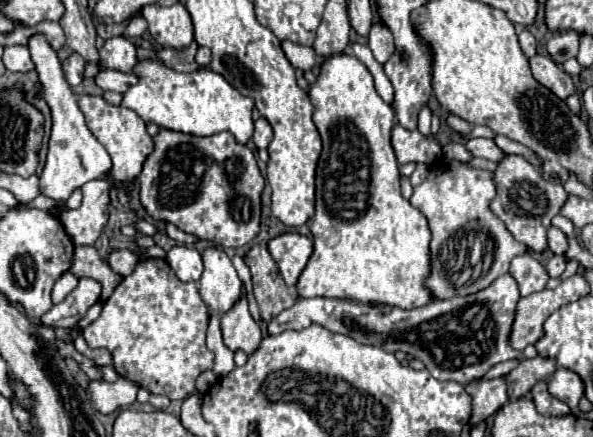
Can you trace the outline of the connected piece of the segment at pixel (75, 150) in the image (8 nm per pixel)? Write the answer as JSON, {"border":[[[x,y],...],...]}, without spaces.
{"border":[[[35,33],[29,37],[27,43],[31,51],[31,59],[35,63],[35,69],[39,73],[41,81],[41,93],[47,105],[51,107],[53,113],[53,131],[49,139],[49,153],[47,153],[47,163],[41,173],[41,193],[57,199],[57,201],[67,201],[69,195],[79,189],[83,183],[93,181],[93,179],[109,179],[111,171],[111,157],[105,151],[105,147],[91,135],[91,131],[85,125],[83,111],[79,109],[77,97],[73,95],[69,83],[63,77],[63,65],[57,57],[57,51],[47,43],[43,33]]]}

